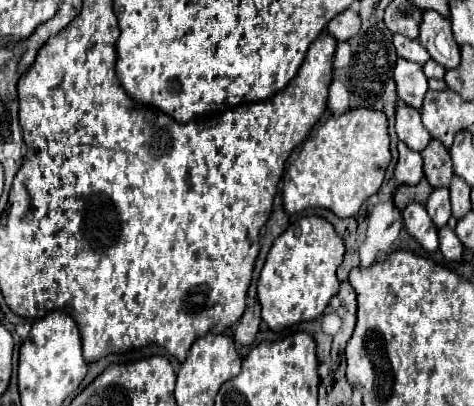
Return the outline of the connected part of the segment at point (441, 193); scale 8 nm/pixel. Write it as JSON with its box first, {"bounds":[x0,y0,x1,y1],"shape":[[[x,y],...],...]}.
{"bounds":[426,188,450,228],"shape":[[[436,188],[428,202],[426,202],[426,210],[428,216],[432,218],[436,228],[444,228],[448,218],[450,218],[450,196],[448,196],[448,188]]]}

